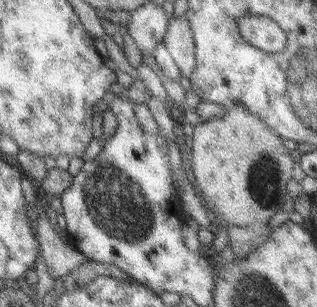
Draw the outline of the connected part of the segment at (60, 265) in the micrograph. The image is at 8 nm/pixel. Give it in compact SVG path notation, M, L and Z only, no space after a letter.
M37 212L36 218L36 241L40 246L46 272L50 281L55 278L64 278L69 272L74 272L77 267L87 260L77 250L67 246L59 239L56 230L51 227L44 213Z

